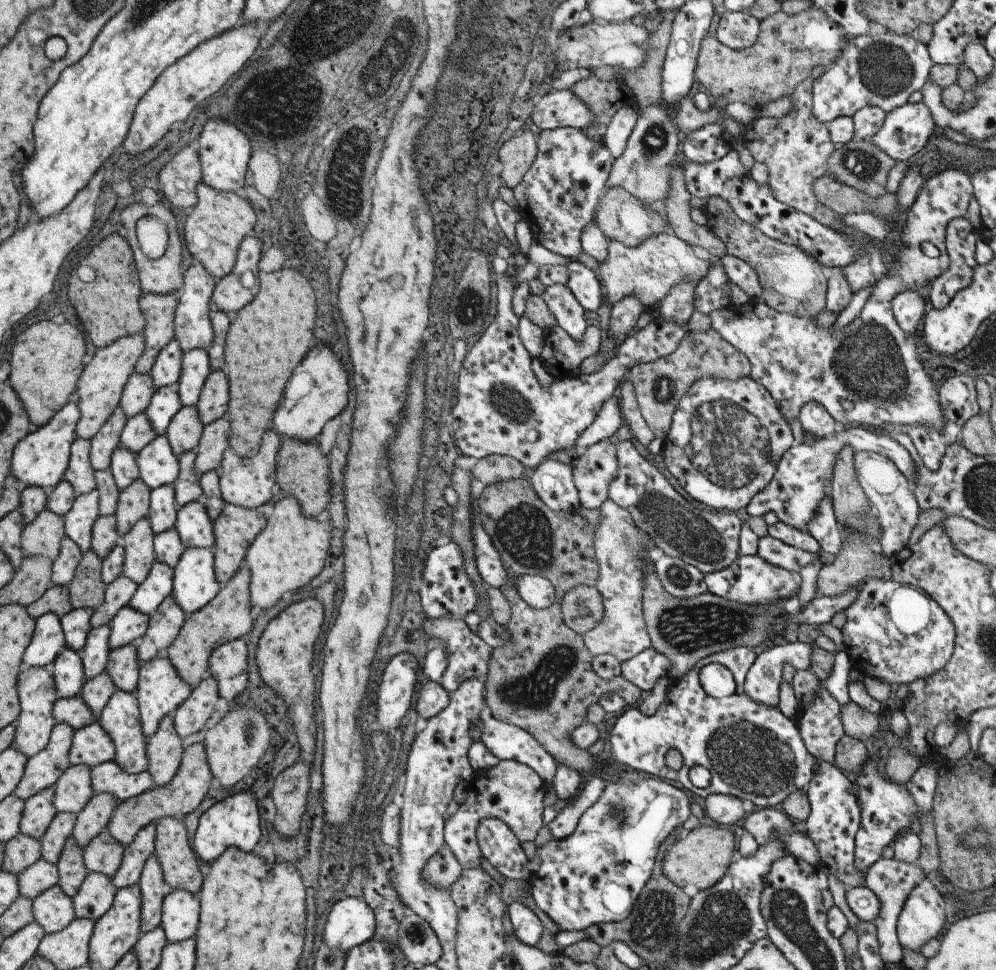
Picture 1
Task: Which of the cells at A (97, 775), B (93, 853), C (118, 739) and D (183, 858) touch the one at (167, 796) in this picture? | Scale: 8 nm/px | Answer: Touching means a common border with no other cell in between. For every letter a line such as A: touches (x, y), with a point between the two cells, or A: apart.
A: touches (137, 794)
B: touches (113, 837)
C: apart
D: touches (169, 816)

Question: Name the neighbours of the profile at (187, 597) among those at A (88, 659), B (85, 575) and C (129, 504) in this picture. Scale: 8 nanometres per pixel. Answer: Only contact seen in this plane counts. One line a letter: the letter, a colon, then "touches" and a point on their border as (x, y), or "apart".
A: apart
B: apart
C: apart

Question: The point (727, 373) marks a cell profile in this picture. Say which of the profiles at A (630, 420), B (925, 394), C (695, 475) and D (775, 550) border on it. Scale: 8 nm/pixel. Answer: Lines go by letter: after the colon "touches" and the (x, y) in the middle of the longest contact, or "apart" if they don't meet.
A: touches (638, 408)
B: touches (734, 347)
C: touches (689, 386)
D: apart

